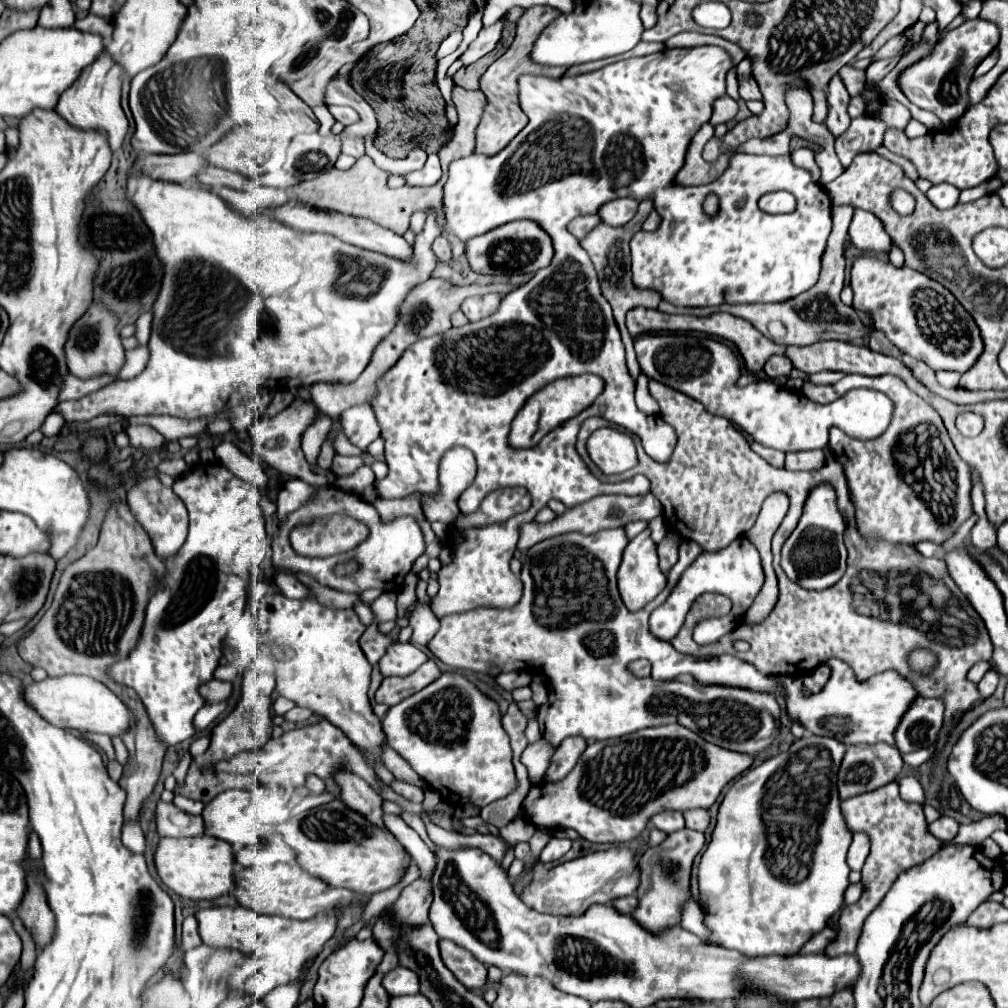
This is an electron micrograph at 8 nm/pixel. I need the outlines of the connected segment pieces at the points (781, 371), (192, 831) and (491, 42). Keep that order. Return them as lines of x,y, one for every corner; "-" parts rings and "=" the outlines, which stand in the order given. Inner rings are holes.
774,355
766,361
764,365
764,373
768,379
776,379
776,377
786,377
792,371
792,363
788,361
788,357
780,357
=
158,801
156,831
160,837
198,837
204,835
204,821
200,815
190,815
172,803
=
496,21
492,27
484,27
478,37
474,39
474,43
468,45
468,49
460,55
462,65
472,65
474,61
478,61
482,55
490,53
494,49
494,45
500,41
500,33
502,33
504,23

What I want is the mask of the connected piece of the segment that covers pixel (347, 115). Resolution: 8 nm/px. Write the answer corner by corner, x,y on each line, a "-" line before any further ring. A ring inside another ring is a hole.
330,105
330,113
334,115
336,121
340,121
342,125
352,125
358,121
358,113
352,111
350,107
340,107
340,105

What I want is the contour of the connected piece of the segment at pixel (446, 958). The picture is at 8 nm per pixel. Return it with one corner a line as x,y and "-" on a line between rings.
440,939
438,947
444,965
454,973
454,977
462,985
466,985
468,989
484,987
488,971
484,965
480,965
480,961
476,961
476,957
472,957
472,953
468,953
468,949
460,949
460,945
448,939

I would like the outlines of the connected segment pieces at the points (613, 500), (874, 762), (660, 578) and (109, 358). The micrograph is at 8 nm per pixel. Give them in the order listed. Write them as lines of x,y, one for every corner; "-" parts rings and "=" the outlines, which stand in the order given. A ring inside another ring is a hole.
598,495
582,505
576,505
572,509
568,509
564,515
560,515
556,521
550,521
548,525
540,525
540,523
524,523
520,525
520,539
518,539
518,549
526,551
532,545
536,545
536,541
544,541
552,535
560,535
560,533
568,533
568,531
580,531
584,535
592,535
598,533
602,529
610,529
610,527
624,527
626,523
632,521
650,521
652,517
658,517
662,513
662,505
660,501
652,495
638,495
638,497
628,497
628,495
=
874,743
874,745
850,745
840,771
838,771
838,791
840,799
848,799
852,795
860,795
864,791
874,791
876,787
882,787
890,781
896,781
902,771
902,755
896,747
886,743
=
644,529
638,533
628,547
624,549
624,559
618,569
618,589
624,605
630,611
640,611
646,603
650,603
662,589
666,587
666,575
658,567
658,555
656,555
656,543
650,537
650,529
=
92,301
86,315
76,321
66,345
68,369
76,377
98,377
98,375
116,375
124,365
124,347
120,343
120,333
116,327
116,317
104,309
98,301

